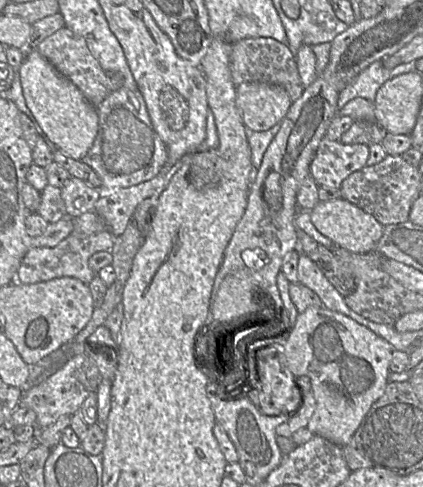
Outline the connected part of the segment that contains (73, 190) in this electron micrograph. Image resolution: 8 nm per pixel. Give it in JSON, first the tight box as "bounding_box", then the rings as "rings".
{"bounding_box":[60,176,100,218],"rings":[[[69,176],[60,188],[66,207],[66,216],[72,218],[94,210],[95,202],[100,197],[99,188],[95,188],[82,179],[73,176]]]}

